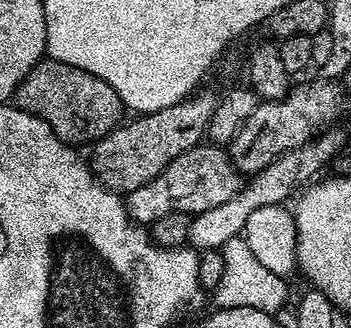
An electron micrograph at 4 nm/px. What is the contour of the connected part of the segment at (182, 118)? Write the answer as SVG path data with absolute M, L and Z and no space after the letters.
M196 91L186 100L179 100L160 112L136 115L131 118L135 120L120 123L118 128L95 141L95 157L89 160L95 177L110 192L126 194L137 190L137 186L145 186L145 182L153 182L173 158L181 158L185 150L193 150L204 143L207 127L215 113L217 96L203 91Z

